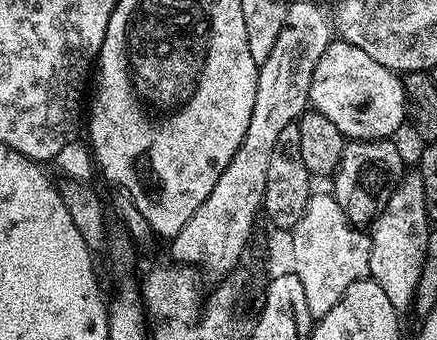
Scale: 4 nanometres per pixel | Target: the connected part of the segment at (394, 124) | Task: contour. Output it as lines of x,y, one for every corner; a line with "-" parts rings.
341,39
331,41
324,55
320,55
320,63
316,63
316,75
312,75
310,88
310,105
313,112
326,116
343,137
355,141
393,138
393,133
408,121
402,77
393,69
376,63
376,59
360,51
360,47

